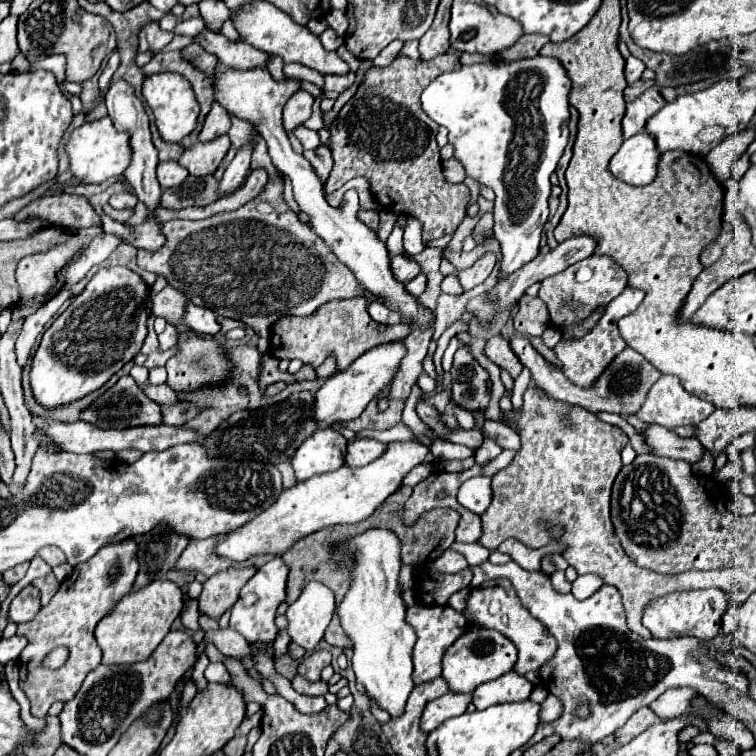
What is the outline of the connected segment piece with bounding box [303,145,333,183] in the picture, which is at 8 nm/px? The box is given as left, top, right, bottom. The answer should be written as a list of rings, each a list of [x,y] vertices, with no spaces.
[[[321,145],[317,151],[305,151],[303,155],[305,155],[307,161],[311,163],[311,167],[315,169],[317,177],[321,177],[321,181],[325,183],[325,179],[327,179],[329,173],[331,173],[331,167],[333,167],[331,151],[329,151],[325,145]]]

